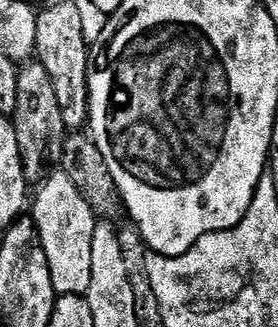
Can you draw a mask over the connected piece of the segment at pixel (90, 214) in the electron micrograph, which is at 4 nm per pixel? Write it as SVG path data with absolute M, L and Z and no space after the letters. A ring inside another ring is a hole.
M65 173L57 174L47 174L46 184L39 189L35 199L33 196L32 218L38 226L38 236L48 257L55 292L83 295L92 277L92 233L96 226L96 212Z

